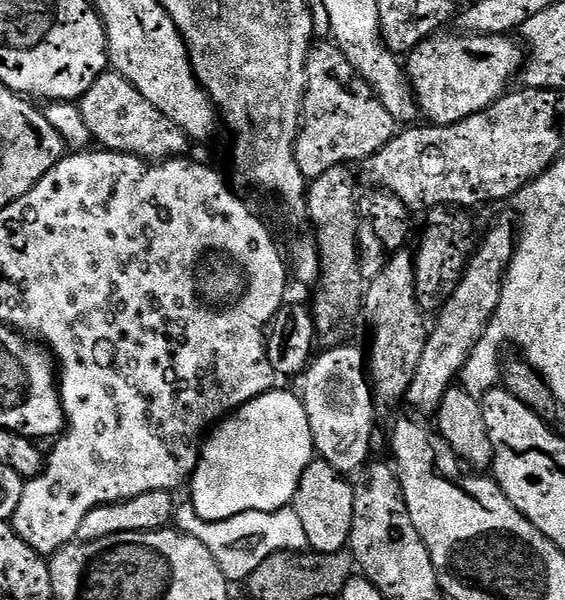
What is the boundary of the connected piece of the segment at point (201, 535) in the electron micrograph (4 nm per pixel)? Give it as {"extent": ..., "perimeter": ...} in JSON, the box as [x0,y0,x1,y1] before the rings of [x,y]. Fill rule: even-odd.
{"extent":[174,506,308,582],"perimeter":[[[184,506],[177,511],[174,520],[179,531],[198,538],[198,542],[202,542],[202,546],[206,546],[206,550],[214,554],[218,566],[230,582],[247,581],[250,573],[258,570],[258,566],[262,566],[262,562],[266,562],[270,554],[299,552],[308,548],[302,522],[291,507],[279,508],[276,512],[243,512],[234,518],[207,521],[191,506]]]}

